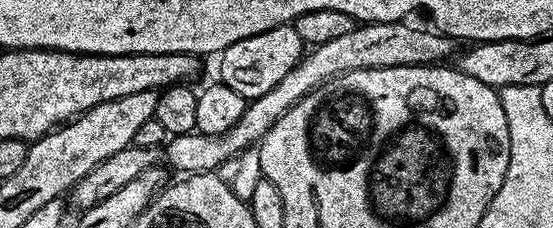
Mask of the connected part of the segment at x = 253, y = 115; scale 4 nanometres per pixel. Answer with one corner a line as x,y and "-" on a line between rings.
404,20
394,22
360,22
350,30
348,34
339,35
338,38
331,39
330,42
313,47
300,61
274,86
274,90
266,90
262,98
251,101
245,107
242,118
226,134
202,134
201,132
187,132
185,136
171,137
160,148
137,148
129,146
118,150
106,162
94,166
86,178
82,178
75,184
70,193
70,199
77,204
80,210
92,208
98,202
110,198
110,194
115,194
126,186
126,182
131,182
142,174
150,166
160,164
162,158
160,154
164,152
167,167
176,174
199,174
202,172
215,173
227,160
235,160
247,148
255,149
263,140
265,134
306,94
310,94
314,89
321,88
328,81
343,76
345,72
354,70
370,70
371,68
393,68
394,66
418,66
419,64
439,65
452,51
458,47
457,41
453,37
445,36
439,30
428,28
415,28

